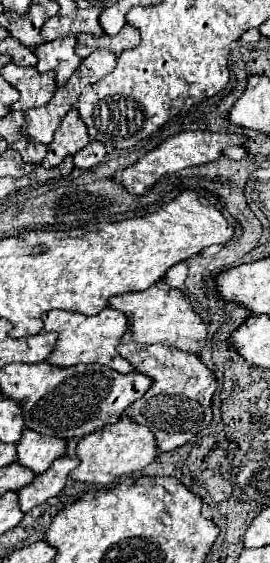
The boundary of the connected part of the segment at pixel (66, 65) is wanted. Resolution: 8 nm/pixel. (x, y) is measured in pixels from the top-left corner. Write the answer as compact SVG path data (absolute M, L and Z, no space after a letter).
M68 36L68 38L58 38L52 42L44 42L40 46L36 46L34 54L38 56L38 72L54 72L56 74L56 86L64 86L70 76L74 74L74 70L80 66L80 58L74 52L76 46L76 38Z

